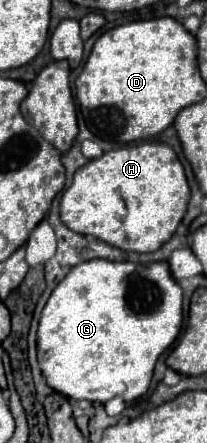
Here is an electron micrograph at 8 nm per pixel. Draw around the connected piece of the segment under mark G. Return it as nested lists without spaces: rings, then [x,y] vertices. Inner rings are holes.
[[[106,259],[84,261],[72,267],[58,283],[42,311],[38,327],[38,363],[46,383],[66,397],[100,403],[122,397],[130,403],[148,391],[158,357],[174,344],[183,324],[183,290],[172,277],[168,261],[148,265]]]

